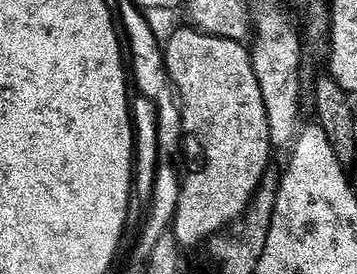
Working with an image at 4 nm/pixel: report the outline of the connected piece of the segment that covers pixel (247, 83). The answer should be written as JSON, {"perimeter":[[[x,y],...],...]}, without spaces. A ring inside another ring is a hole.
{"perimeter":[[[187,27],[176,29],[163,42],[164,62],[172,80],[172,88],[178,98],[180,124],[185,134],[193,133],[204,148],[204,166],[185,176],[180,182],[178,207],[170,231],[182,247],[207,242],[208,238],[227,229],[244,216],[244,209],[260,186],[265,171],[270,167],[268,156],[274,146],[266,127],[266,107],[262,103],[262,91],[258,91],[258,79],[254,75],[252,54],[241,42],[222,39],[218,35],[204,33],[201,29]]]}

